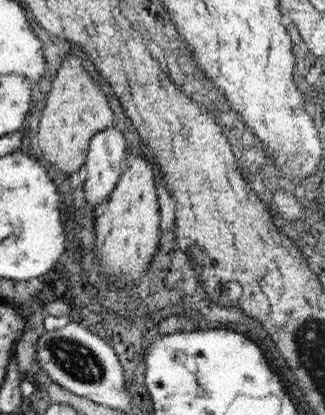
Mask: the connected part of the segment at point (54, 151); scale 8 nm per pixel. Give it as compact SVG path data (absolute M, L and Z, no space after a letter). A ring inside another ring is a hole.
M68 54L63 59L62 66L52 81L38 128L38 144L43 158L49 160L55 169L67 174L81 168L88 158L93 136L111 126L115 118L101 84L97 84L81 64L83 60L77 55Z

